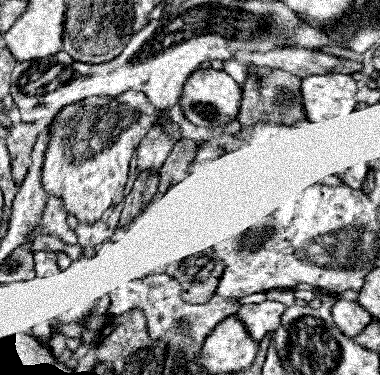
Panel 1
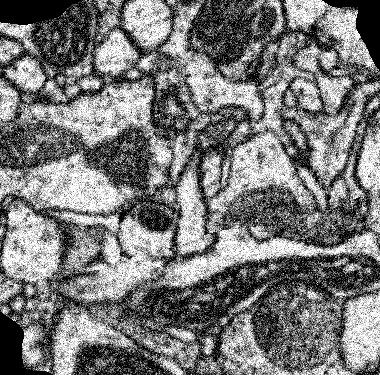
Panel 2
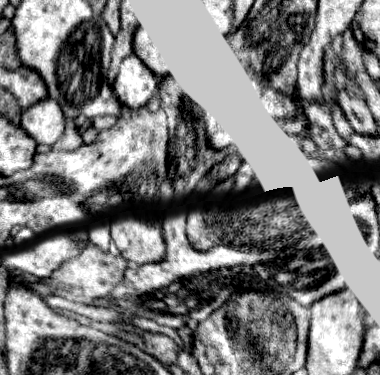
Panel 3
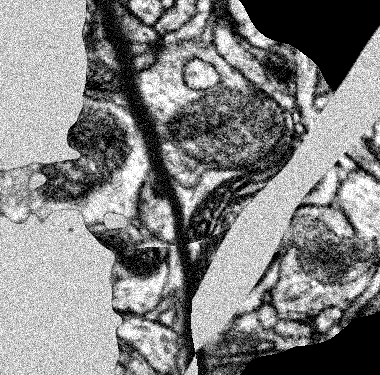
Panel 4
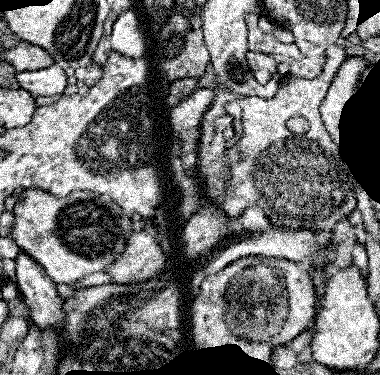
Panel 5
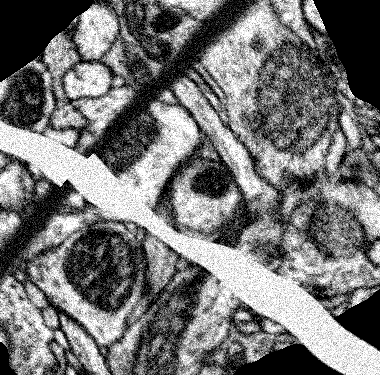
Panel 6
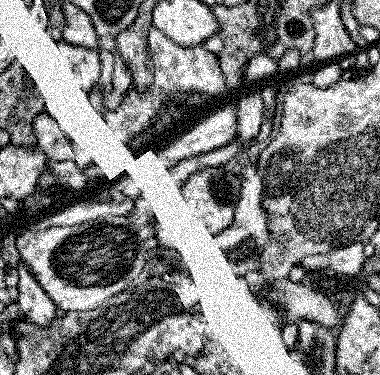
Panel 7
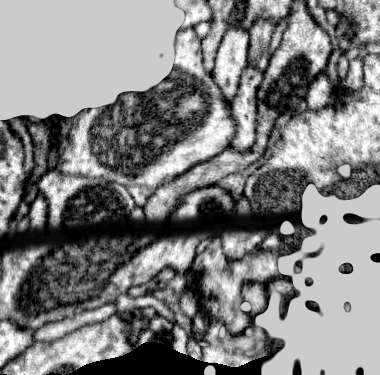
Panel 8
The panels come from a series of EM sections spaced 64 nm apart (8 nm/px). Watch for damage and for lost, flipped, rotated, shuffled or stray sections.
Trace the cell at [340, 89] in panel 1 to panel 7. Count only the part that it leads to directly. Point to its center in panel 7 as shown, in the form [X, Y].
[89, 263]

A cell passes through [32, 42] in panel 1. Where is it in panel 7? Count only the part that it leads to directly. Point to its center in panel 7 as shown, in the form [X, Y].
[366, 353]

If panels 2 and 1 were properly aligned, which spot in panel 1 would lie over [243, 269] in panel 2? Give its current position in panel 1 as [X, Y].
[146, 62]

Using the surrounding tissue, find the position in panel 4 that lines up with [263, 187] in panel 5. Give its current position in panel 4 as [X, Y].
[212, 156]

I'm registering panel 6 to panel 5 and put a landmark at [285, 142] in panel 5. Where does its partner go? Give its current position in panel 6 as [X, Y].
[260, 74]

